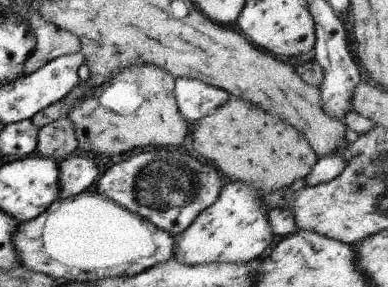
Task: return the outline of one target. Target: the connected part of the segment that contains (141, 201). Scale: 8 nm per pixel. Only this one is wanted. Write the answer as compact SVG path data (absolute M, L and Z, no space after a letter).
M160 148L112 164L97 179L94 190L175 236L217 200L223 186L224 179L214 166L192 159L184 148Z

